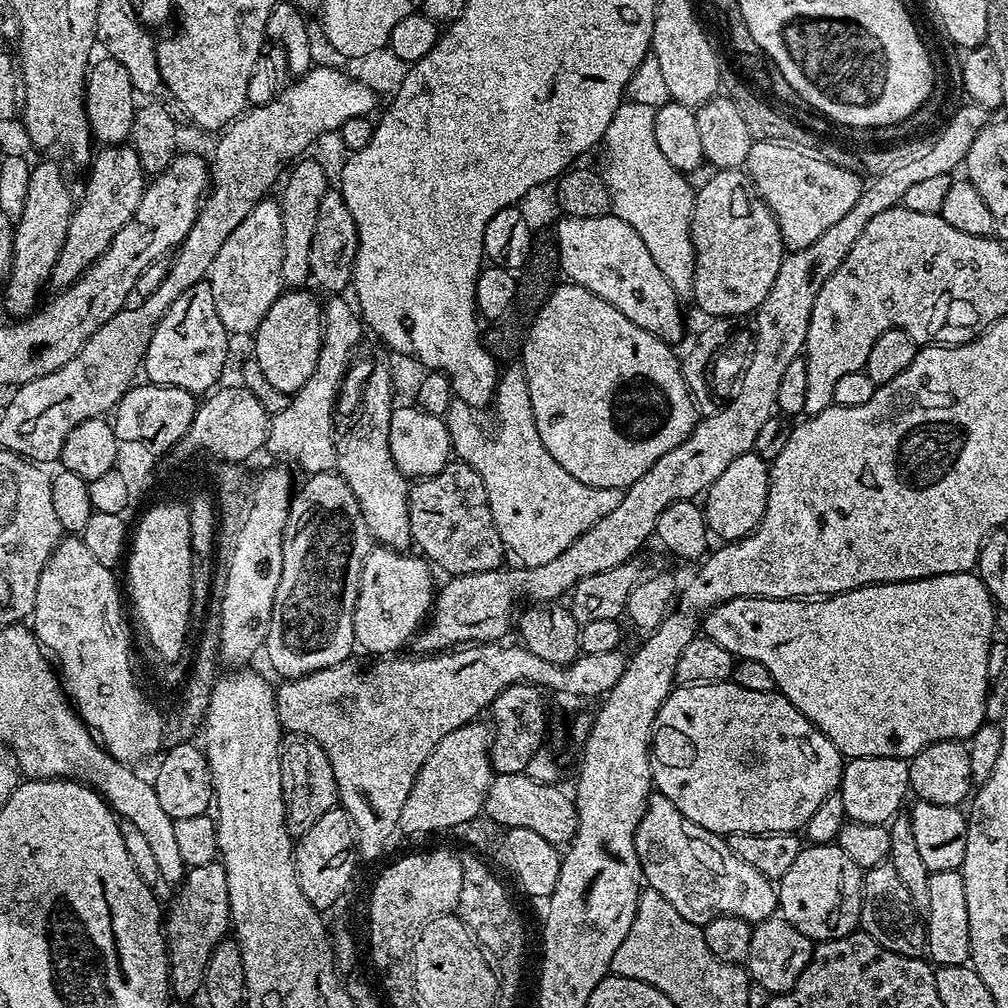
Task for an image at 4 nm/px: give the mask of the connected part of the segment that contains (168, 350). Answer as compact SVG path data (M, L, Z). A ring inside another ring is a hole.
M211 283L190 286L174 300L174 306L160 319L144 355L142 372L151 383L182 388L193 394L208 394L221 383L229 364L229 332L218 318Z

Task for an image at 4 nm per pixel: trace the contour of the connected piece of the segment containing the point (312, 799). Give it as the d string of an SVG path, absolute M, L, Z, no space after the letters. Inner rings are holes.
M296 736L283 745L280 753L280 769L282 770L282 790L284 805L288 815L288 831L299 834L310 830L326 810L337 807L336 783L334 770L330 766L330 758L322 750L318 742L308 740L305 736Z

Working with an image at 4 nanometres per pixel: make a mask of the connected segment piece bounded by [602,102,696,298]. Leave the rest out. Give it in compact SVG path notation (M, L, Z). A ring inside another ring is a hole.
M621 103L602 141L605 147L602 175L610 190L611 215L638 230L638 238L646 242L646 250L650 250L658 270L666 274L666 282L674 286L677 296L688 298L692 295L696 269L691 229L696 197L693 185L688 185L689 177L670 166L666 154L658 150L654 138L655 117L656 109L650 106Z

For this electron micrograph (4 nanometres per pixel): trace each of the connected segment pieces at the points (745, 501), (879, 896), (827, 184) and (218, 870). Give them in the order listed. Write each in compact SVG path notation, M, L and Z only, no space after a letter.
M753 450L734 458L734 462L730 462L730 466L726 466L726 470L722 470L719 478L709 486L702 507L708 531L713 537L721 536L719 539L724 542L741 540L760 525L766 514L769 467L769 461Z
M885 862L867 869L863 877L859 927L874 938L878 946L886 946L886 950L894 950L894 954L923 957L928 946L926 924L892 863Z
M776 138L753 143L746 172L755 195L774 214L788 250L818 242L834 222L854 210L854 202L864 193L865 181L861 173L842 170L842 166L834 166L813 153L811 156L808 152L799 152L796 146Z
M223 863L189 867L185 871L172 905L166 908L166 943L170 969L170 992L173 997L188 1000L204 987L204 975L212 951L229 935L232 923L230 890Z

